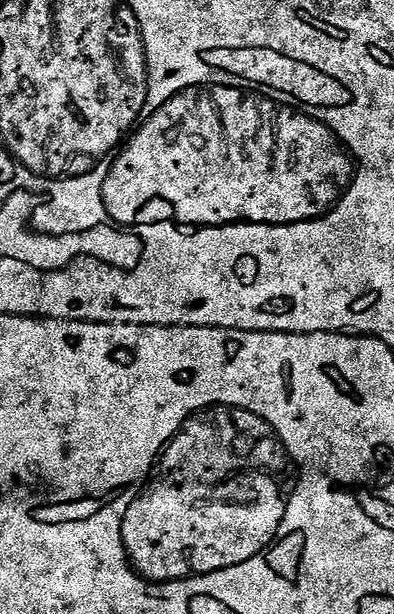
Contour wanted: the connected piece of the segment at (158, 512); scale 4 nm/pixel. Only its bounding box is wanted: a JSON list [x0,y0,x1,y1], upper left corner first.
[119,400,303,594]

